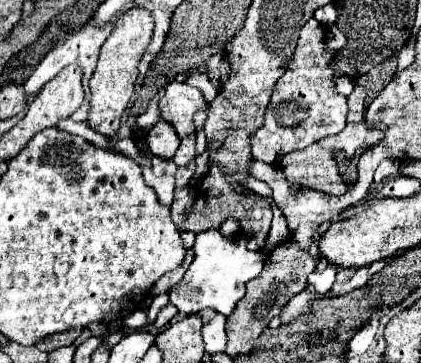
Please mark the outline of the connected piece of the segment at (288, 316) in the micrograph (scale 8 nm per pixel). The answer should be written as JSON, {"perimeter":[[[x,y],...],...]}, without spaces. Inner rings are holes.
{"perimeter":[[[306,287],[306,289],[300,291],[298,295],[294,295],[294,297],[282,307],[282,311],[280,311],[282,323],[290,323],[292,319],[296,319],[296,317],[308,313],[308,311],[310,311],[310,303],[316,301],[316,299],[320,299],[320,297],[322,297],[322,295],[318,295],[318,293],[314,291],[314,287]]]}

